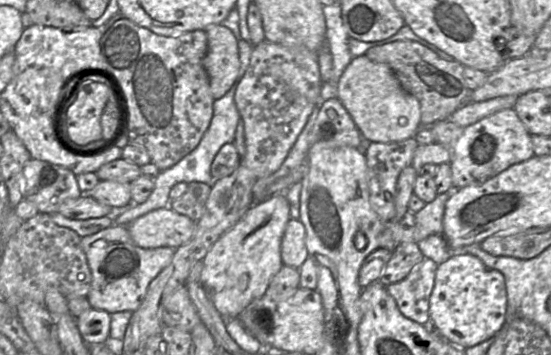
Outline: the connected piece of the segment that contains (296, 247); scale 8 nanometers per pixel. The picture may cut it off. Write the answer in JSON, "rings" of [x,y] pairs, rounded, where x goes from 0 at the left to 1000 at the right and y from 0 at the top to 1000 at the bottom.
{"rings":[[[528,614],[519,631],[512,668],[512,738],[515,746],[543,758],[559,721],[554,637],[546,620]]]}

